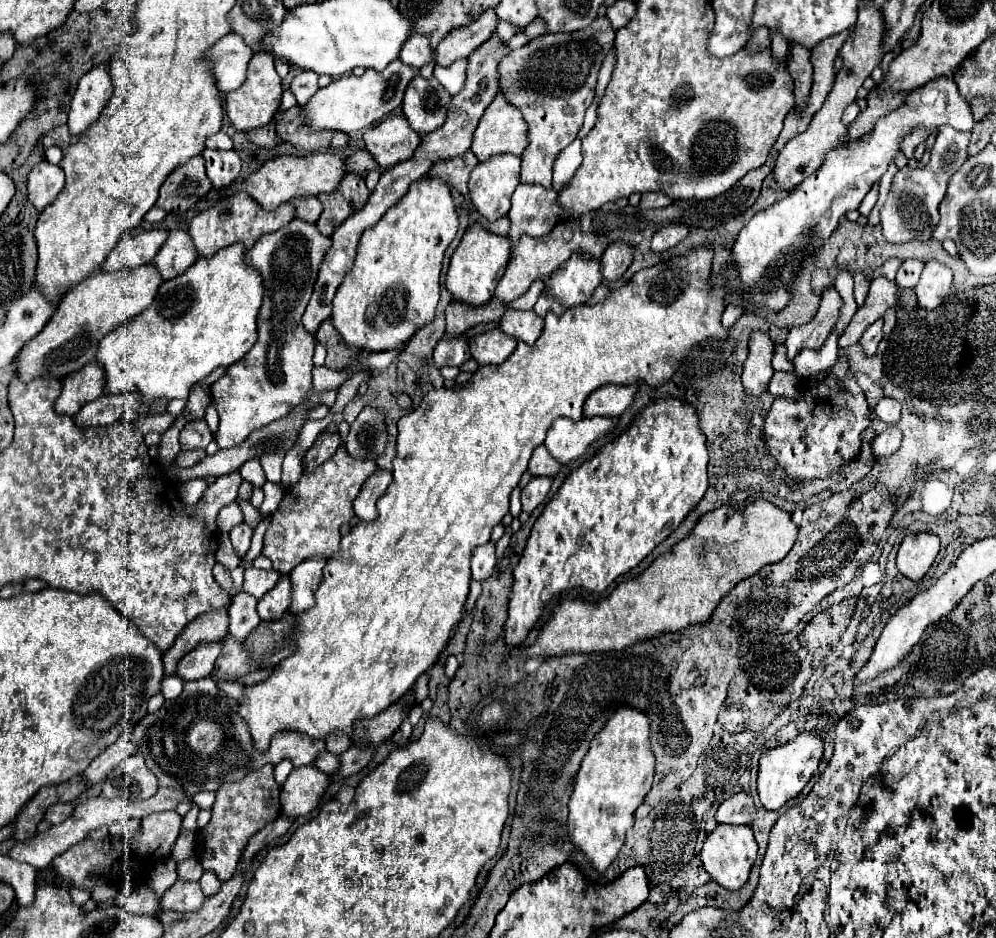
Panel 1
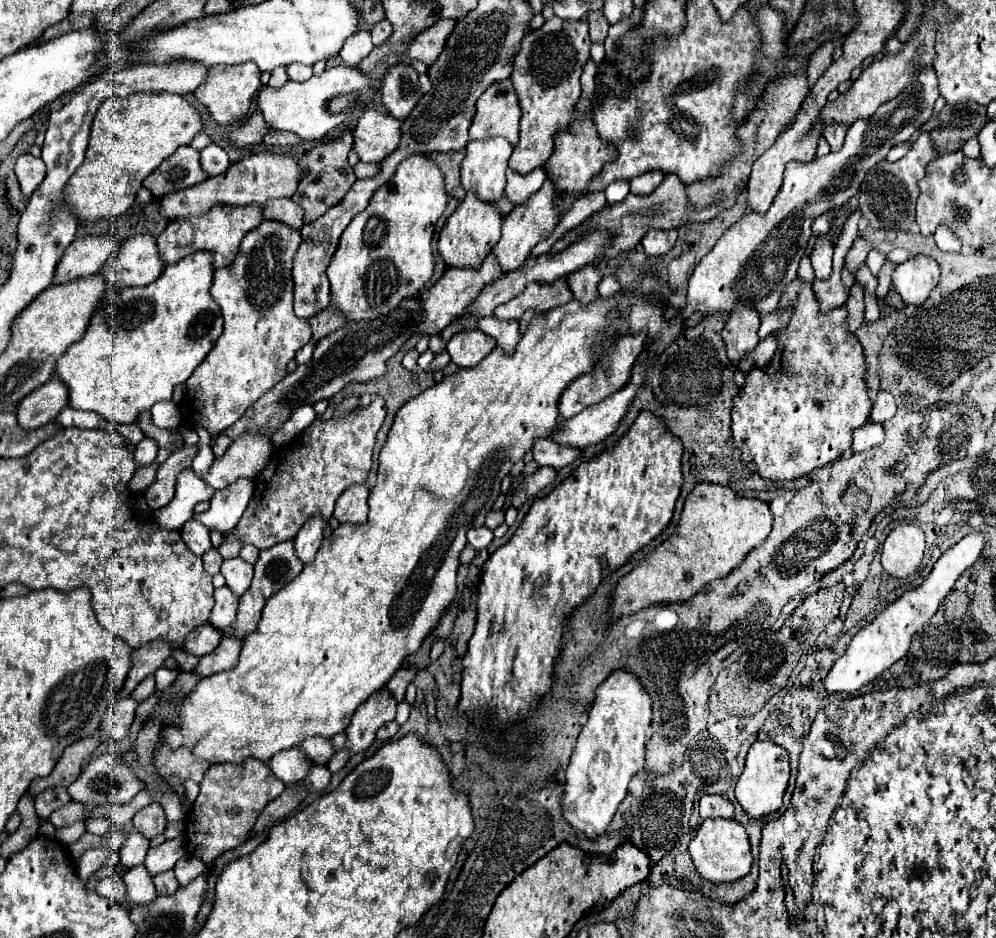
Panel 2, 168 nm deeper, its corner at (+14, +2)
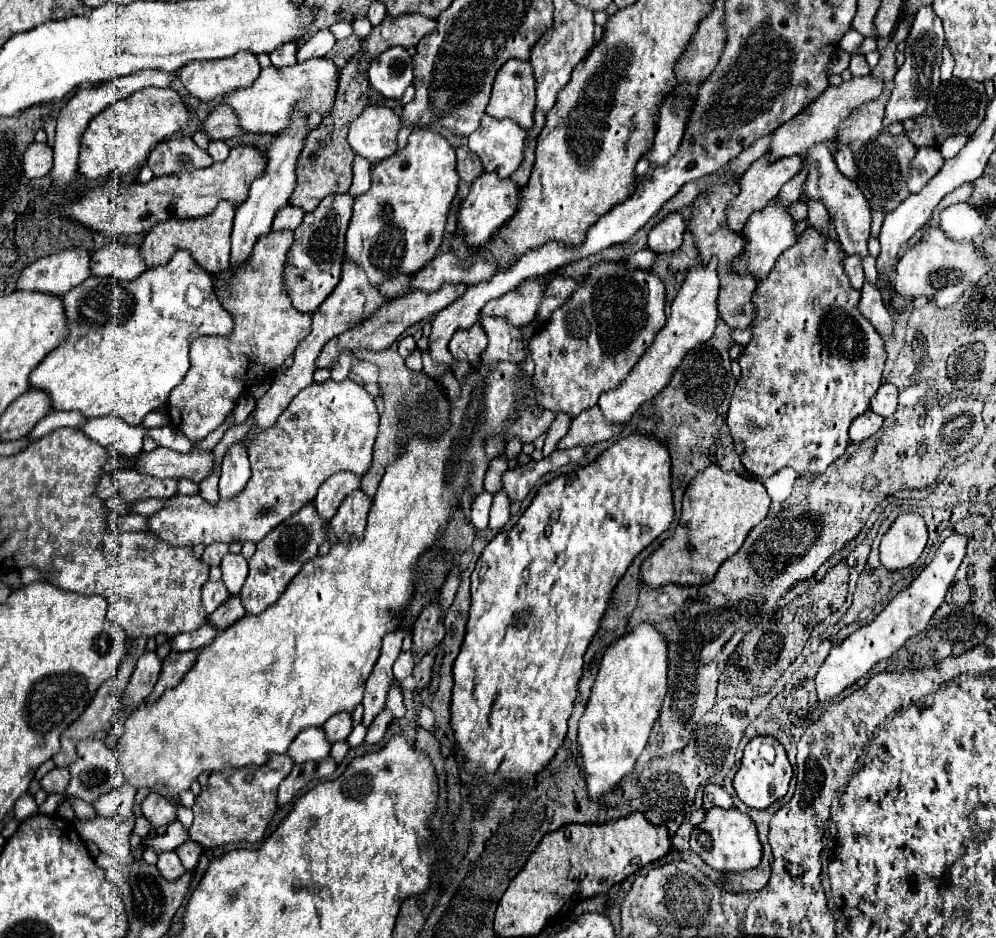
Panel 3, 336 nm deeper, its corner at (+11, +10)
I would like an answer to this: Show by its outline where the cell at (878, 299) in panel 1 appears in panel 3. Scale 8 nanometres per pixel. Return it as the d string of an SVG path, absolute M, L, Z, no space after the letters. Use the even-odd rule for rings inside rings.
M863 284L861 290L861 300L859 300L859 312L873 324L873 328L879 334L889 336L893 332L893 318L889 310L885 308L879 290L873 284Z

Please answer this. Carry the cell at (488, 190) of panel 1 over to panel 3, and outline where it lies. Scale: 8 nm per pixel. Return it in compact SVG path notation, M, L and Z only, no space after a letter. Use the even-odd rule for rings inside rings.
M485 114L481 126L469 136L469 150L481 158L485 172L497 172L499 178L509 178L523 160L525 134L527 132L521 130L513 120L495 120Z

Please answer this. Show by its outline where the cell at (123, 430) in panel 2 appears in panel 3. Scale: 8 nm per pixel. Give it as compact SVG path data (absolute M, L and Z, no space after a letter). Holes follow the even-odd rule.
M51 410L42 418L29 434L32 444L35 440L62 427L80 427L87 421L81 413L75 411L56 411Z

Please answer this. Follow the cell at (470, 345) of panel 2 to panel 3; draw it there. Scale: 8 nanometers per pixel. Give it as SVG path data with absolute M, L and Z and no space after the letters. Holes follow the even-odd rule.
M481 324L455 332L449 342L451 356L455 360L467 360L469 364L477 364L485 348L487 348L487 334L483 332Z

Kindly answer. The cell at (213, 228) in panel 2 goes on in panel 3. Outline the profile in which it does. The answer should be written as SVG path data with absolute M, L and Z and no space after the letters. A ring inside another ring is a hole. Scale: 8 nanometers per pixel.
M219 202L217 208L201 218L171 218L167 222L159 222L143 240L141 244L141 256L143 260L149 264L149 268L153 266L163 266L171 260L171 256L177 250L189 250L197 264L201 268L205 268L207 272L219 272L219 270L227 270L231 266L229 258L231 258L231 226L233 226L233 218L235 218L235 204L231 202Z

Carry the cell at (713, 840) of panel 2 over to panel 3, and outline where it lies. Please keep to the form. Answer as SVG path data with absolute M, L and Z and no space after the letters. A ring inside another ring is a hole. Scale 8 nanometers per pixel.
M711 808L705 814L705 820L695 826L689 844L707 866L719 872L745 872L761 862L761 842L757 838L757 828L753 820L737 808Z

